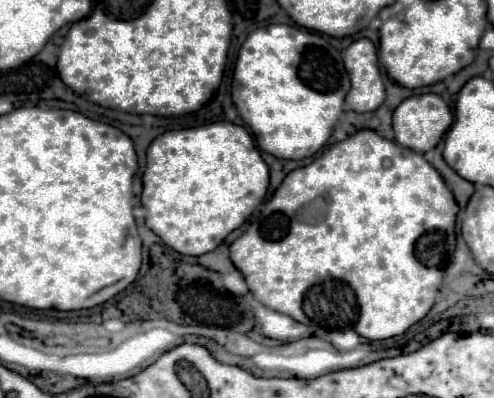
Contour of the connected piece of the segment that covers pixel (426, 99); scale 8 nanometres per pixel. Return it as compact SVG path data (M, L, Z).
M435 93L407 97L393 113L395 141L401 147L409 147L409 149L419 151L419 153L427 153L429 149L433 149L441 141L445 131L451 127L451 123L453 123L453 113L451 113L449 105Z

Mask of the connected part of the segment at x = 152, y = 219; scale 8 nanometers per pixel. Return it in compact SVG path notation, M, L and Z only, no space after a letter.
M219 121L193 129L167 131L149 145L141 203L147 209L147 227L159 235L165 245L177 253L199 257L213 251L231 231L243 225L265 197L267 187L269 167L261 159L247 129L229 121Z

